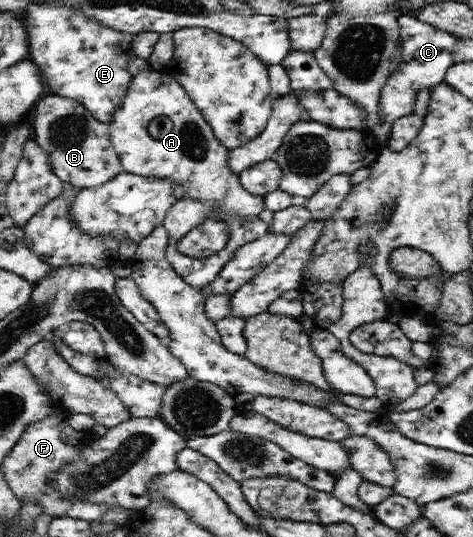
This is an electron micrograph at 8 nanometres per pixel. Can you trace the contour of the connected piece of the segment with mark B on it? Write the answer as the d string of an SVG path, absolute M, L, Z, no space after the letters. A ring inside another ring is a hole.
M47 93L34 106L36 140L50 154L54 172L64 183L98 189L125 170L110 140L109 122L96 119L84 104L74 98Z

